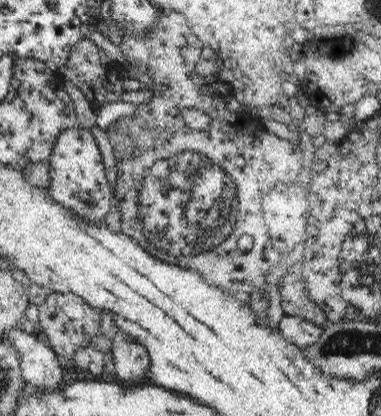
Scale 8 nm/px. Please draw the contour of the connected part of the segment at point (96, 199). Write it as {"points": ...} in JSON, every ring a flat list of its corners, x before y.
{"points":[[79,126,63,130,56,139,54,152,50,158,50,196,60,202,62,206,74,210,82,218,94,222,103,220,110,212,114,198,110,191,110,185,106,179,101,152,94,143,94,135,89,129]]}

